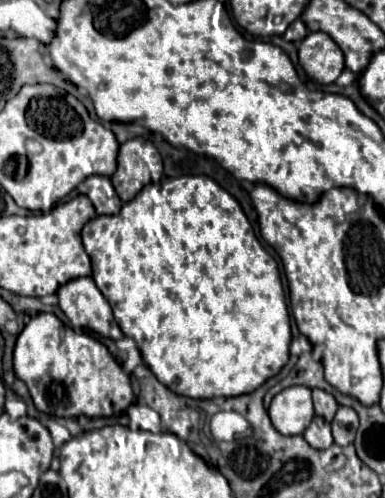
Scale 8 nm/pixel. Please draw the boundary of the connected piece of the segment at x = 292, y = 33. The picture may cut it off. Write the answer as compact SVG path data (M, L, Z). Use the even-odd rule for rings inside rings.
M297 19L297 21L293 21L293 23L287 27L287 31L283 33L283 39L285 39L285 41L291 41L291 43L299 43L299 41L303 41L305 35L307 35L307 27L303 25L301 19Z

